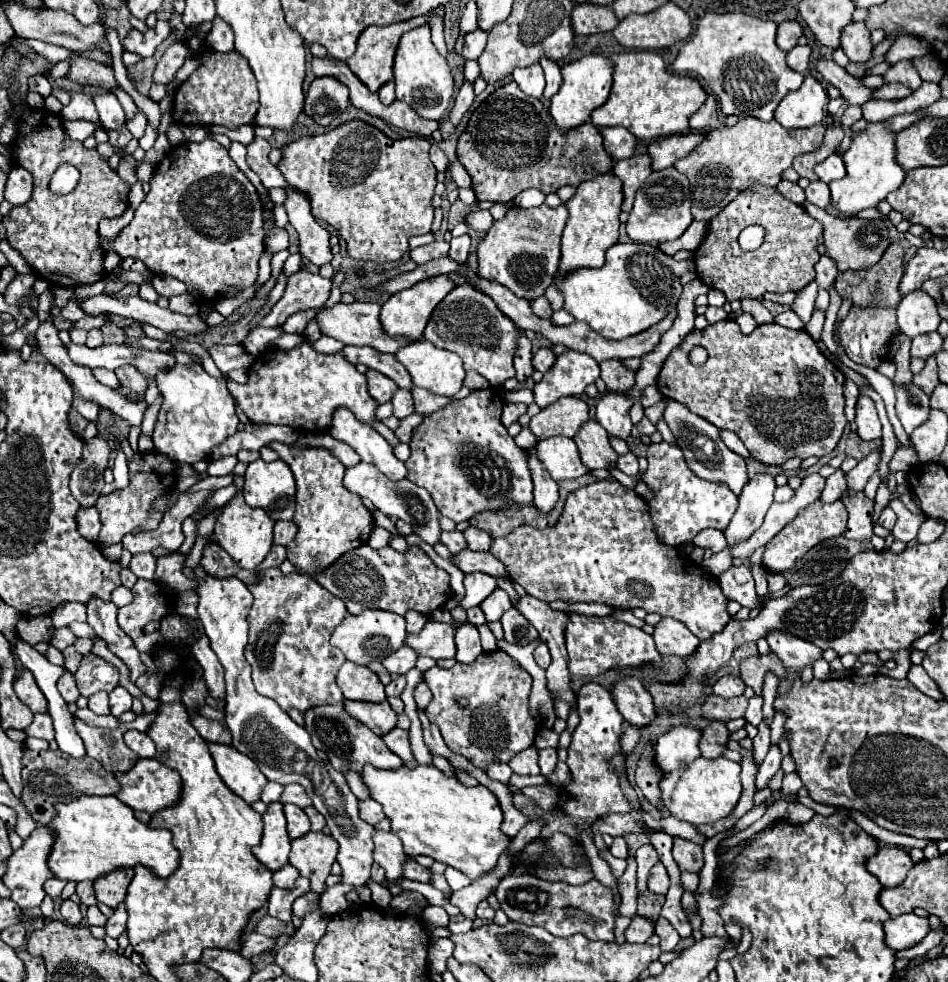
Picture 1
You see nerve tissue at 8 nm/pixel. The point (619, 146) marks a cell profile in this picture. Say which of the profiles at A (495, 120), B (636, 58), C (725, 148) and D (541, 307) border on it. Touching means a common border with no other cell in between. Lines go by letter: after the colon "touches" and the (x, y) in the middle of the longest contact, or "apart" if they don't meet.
A: touches (604, 145)
B: touches (624, 128)
C: apart
D: apart

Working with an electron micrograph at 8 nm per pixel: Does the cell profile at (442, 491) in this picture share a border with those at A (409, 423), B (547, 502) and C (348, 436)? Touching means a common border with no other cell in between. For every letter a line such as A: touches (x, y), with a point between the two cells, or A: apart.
A: touches (415, 427)
B: touches (530, 476)
C: touches (406, 469)

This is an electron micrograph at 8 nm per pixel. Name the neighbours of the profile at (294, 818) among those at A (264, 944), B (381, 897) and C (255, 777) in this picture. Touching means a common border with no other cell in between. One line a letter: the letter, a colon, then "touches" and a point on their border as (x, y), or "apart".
A: apart
B: apart
C: apart

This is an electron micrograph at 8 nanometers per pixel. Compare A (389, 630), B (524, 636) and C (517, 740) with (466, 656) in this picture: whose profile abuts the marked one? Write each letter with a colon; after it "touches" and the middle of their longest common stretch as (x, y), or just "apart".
A: apart
B: apart
C: touches (472, 661)

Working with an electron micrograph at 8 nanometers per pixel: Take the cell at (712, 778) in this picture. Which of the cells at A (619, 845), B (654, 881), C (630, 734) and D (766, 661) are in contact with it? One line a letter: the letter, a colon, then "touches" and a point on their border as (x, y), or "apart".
A: apart
B: apart
C: apart
D: apart

